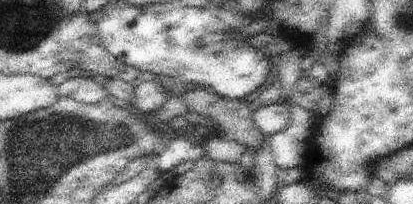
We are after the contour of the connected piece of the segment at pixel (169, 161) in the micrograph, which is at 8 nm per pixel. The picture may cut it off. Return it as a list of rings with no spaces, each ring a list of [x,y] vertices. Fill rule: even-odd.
[[[182,137],[175,138],[159,151],[158,168],[167,176],[169,171],[177,168],[179,164],[187,160],[197,162],[205,156],[206,152],[203,146],[189,142]]]

